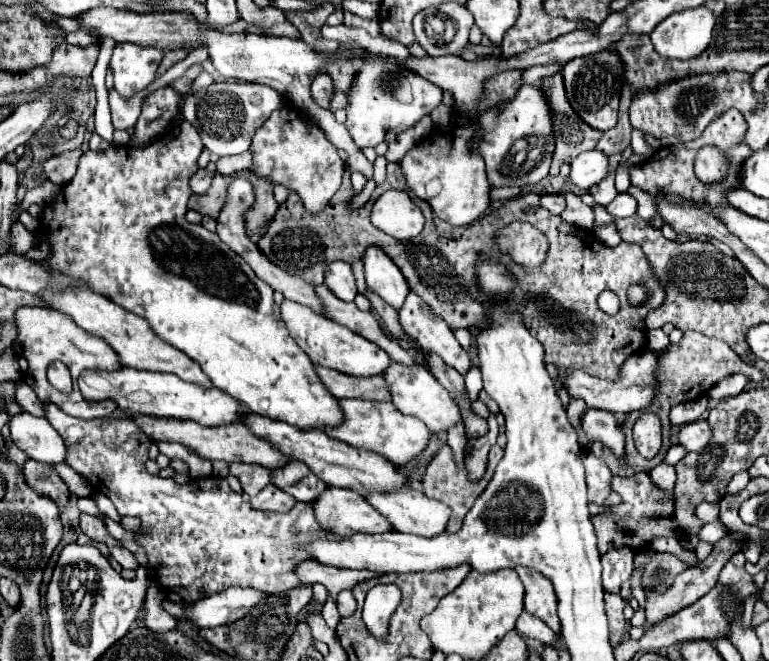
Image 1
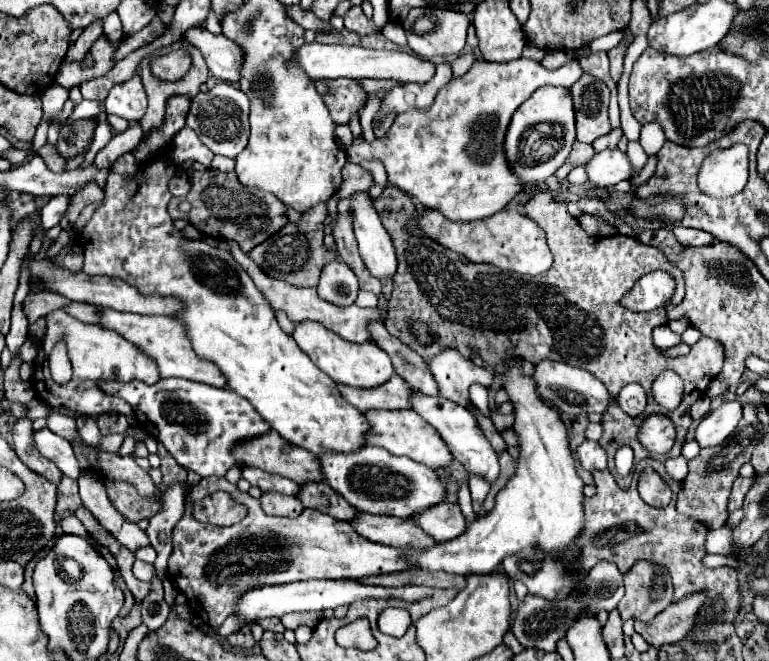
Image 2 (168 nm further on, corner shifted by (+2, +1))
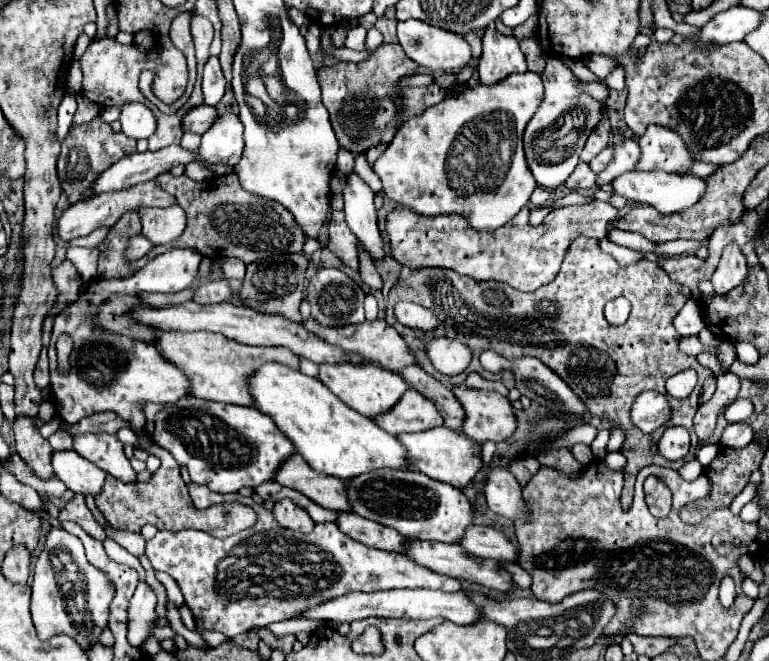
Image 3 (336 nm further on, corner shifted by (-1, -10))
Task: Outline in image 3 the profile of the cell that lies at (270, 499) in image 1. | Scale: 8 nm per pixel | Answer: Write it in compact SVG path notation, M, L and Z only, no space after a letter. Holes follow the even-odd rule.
M291 499L277 501L275 507L273 507L273 515L275 515L279 525L283 525L283 527L287 527L291 531L309 533L315 527L315 521L307 515L307 511L297 507Z

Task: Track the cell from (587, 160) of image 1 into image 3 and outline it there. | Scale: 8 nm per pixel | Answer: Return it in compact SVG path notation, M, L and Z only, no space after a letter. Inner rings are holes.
M629 171L623 173L621 177L617 177L613 183L615 193L623 195L625 199L633 199L639 203L647 203L651 207L655 207L659 213L679 213L683 209L689 209L691 205L695 205L695 201L699 201L699 197L703 197L705 193L705 179L695 177L695 175L671 175L671 173L663 173L663 171L651 171L651 173L639 173L639 171Z

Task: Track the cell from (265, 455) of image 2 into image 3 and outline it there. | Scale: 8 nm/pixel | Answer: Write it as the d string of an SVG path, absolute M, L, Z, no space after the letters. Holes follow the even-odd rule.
M291 455L283 463L283 467L275 475L275 481L285 487L297 489L311 501L331 511L351 511L347 499L347 483L325 473L315 473L315 469L311 469L299 455Z

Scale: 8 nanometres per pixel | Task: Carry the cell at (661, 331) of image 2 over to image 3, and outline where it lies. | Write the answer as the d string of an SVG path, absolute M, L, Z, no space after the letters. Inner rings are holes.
M687 335L687 337L683 337L683 339L681 339L681 351L683 351L683 353L689 353L689 355L699 355L699 353L703 353L703 351L713 353L713 355L719 353L717 347L703 345L703 343L699 341L699 335Z

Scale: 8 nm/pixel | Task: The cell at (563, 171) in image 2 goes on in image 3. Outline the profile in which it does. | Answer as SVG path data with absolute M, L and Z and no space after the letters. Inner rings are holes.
M579 163L575 167L575 171L569 175L569 179L565 181L565 185L569 189L591 189L595 185L595 173L589 169L587 163Z

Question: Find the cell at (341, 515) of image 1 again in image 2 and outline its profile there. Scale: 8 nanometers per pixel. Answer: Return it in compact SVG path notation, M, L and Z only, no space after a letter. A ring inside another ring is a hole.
M360 512L360 518L352 518L350 526L370 542L380 542L386 546L414 546L426 548L432 546L432 538L426 536L412 520L386 516L386 514L368 514Z

